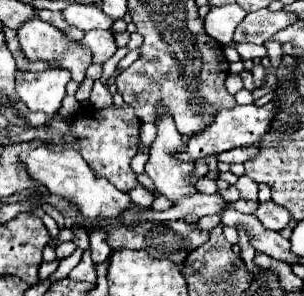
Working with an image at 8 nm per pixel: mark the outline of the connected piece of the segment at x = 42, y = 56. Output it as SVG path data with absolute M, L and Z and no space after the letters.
M31 16L17 30L17 36L21 50L29 60L47 60L59 68L67 68L75 82L85 78L85 68L91 64L91 52L87 52L81 44L67 40L67 36L51 24Z

